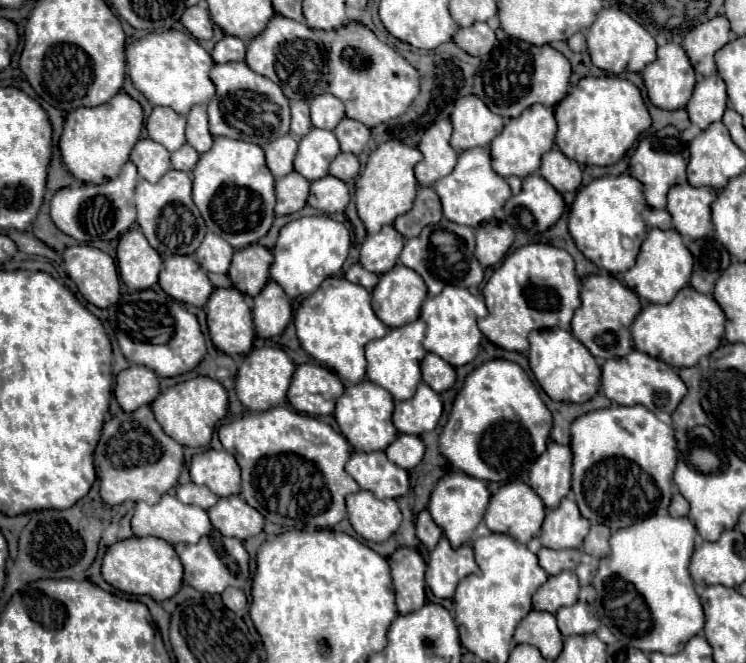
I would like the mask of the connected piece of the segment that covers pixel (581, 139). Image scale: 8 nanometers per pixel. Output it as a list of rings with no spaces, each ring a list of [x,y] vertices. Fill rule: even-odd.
[[[584,77],[554,109],[558,121],[556,145],[560,151],[582,165],[614,165],[652,125],[640,89],[622,77]]]

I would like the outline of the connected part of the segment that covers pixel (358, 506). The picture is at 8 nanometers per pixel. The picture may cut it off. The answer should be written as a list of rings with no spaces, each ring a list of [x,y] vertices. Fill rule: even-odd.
[[[370,491],[346,497],[348,519],[354,531],[368,541],[386,541],[402,523],[402,513],[394,499],[376,499]]]

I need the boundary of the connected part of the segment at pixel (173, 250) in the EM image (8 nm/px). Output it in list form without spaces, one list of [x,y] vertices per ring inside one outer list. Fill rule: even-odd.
[[[170,169],[158,183],[150,183],[150,181],[144,181],[144,179],[138,181],[138,185],[136,185],[136,209],[138,209],[138,225],[140,225],[142,233],[148,237],[148,243],[162,257],[168,257],[168,255],[194,255],[200,241],[204,239],[206,223],[204,223],[200,211],[196,209],[196,205],[192,203],[192,179],[184,171]]]

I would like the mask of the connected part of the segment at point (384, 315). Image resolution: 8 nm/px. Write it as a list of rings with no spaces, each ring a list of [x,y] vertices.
[[[394,265],[380,275],[372,291],[372,307],[388,327],[400,327],[420,317],[422,301],[428,297],[424,279],[404,265]]]

